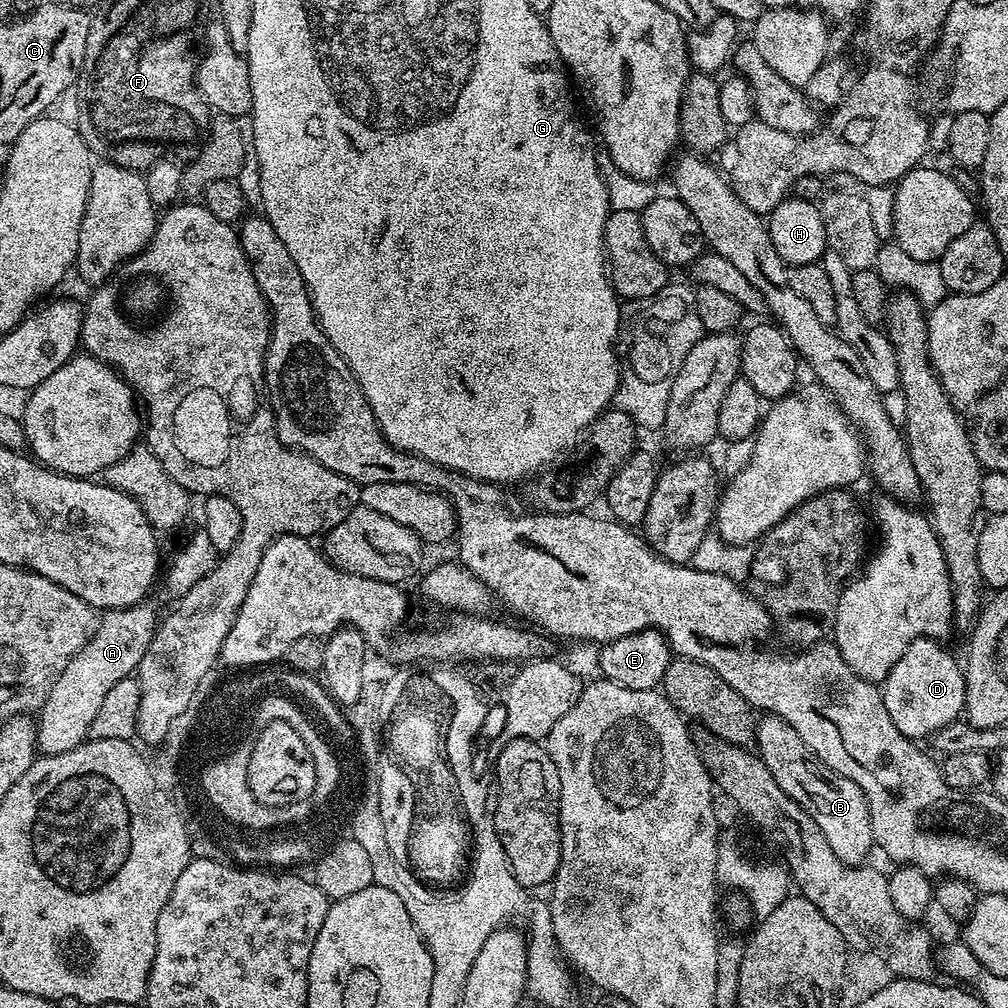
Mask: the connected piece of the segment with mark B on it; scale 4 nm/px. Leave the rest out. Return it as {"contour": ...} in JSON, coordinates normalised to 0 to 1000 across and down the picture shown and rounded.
{"contour":[[[759,709],[750,719],[749,745],[754,755],[768,768],[768,776],[788,792],[812,815],[812,823],[819,827],[819,835],[823,835],[823,843],[835,851],[837,857],[856,858],[861,844],[866,844],[865,820],[863,819],[863,800],[859,796],[859,788],[843,776],[843,772],[835,772],[823,760],[807,750],[804,740],[792,732],[792,724],[784,720],[775,710]]]}

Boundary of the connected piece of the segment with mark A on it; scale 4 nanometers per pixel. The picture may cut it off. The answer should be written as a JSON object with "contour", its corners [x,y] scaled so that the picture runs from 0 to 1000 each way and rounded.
{"contour":[[[147,598],[104,606],[100,610],[103,612],[100,615],[98,612],[94,620],[91,632],[73,653],[69,653],[65,665],[58,669],[35,715],[36,740],[43,749],[65,748],[65,744],[73,744],[88,733],[89,716],[93,716],[93,708],[97,708],[105,688],[138,664],[145,645],[149,645],[157,618],[155,603]]]}

